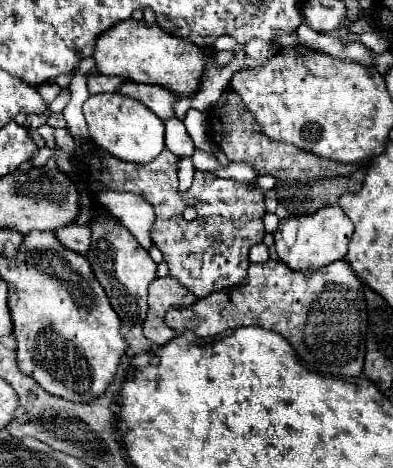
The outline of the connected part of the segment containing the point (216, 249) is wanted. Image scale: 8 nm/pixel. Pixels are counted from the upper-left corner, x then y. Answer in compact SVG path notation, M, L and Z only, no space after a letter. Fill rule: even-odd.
M163 150L149 164L127 164L105 152L81 158L77 170L81 172L91 194L97 190L133 192L143 196L155 210L155 226L151 240L159 246L169 266L169 274L183 282L197 298L211 292L231 288L243 282L249 268L249 248L263 242L265 228L265 196L253 182L235 182L219 178L211 172L195 172L195 180L187 192L179 192L177 180L179 158L169 150ZM191 206L197 216L193 220L183 218L183 210Z

